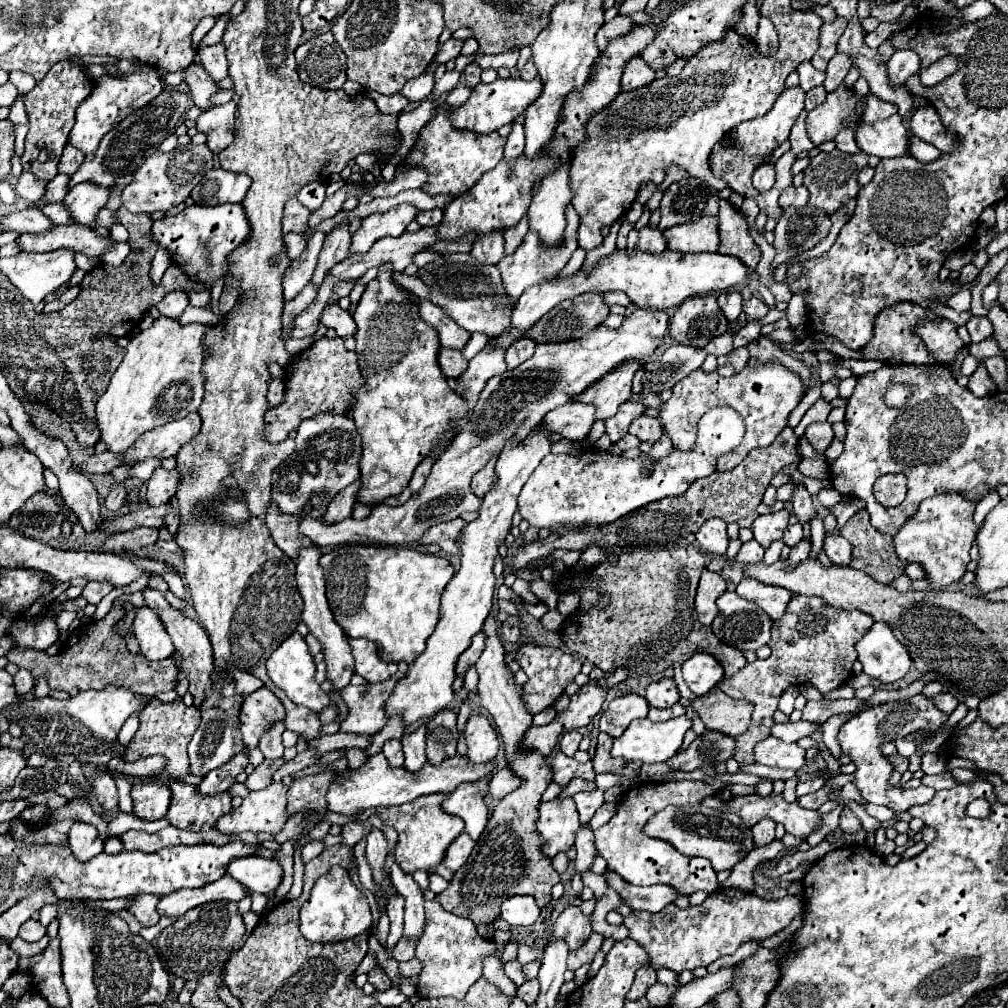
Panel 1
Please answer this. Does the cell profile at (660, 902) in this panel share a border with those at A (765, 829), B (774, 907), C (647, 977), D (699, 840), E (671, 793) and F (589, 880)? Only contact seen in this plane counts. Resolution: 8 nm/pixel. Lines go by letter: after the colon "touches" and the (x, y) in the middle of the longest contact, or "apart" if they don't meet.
A: apart
B: touches (651, 911)
C: apart
D: apart
E: touches (643, 885)
F: touches (605, 880)

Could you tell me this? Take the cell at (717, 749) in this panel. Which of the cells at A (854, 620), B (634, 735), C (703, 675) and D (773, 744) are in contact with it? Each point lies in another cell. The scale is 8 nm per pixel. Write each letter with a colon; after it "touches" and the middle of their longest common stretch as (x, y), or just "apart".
A: touches (735, 747)
B: touches (672, 756)
C: apart
D: apart

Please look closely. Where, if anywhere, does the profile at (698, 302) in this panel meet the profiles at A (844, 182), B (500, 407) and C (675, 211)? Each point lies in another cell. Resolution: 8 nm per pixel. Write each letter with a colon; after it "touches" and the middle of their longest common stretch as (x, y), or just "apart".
A: apart
B: touches (667, 324)
C: apart

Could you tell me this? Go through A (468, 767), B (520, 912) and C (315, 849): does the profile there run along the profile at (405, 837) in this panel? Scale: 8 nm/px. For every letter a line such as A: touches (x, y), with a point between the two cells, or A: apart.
A: touches (412, 800)
B: apart
C: apart

